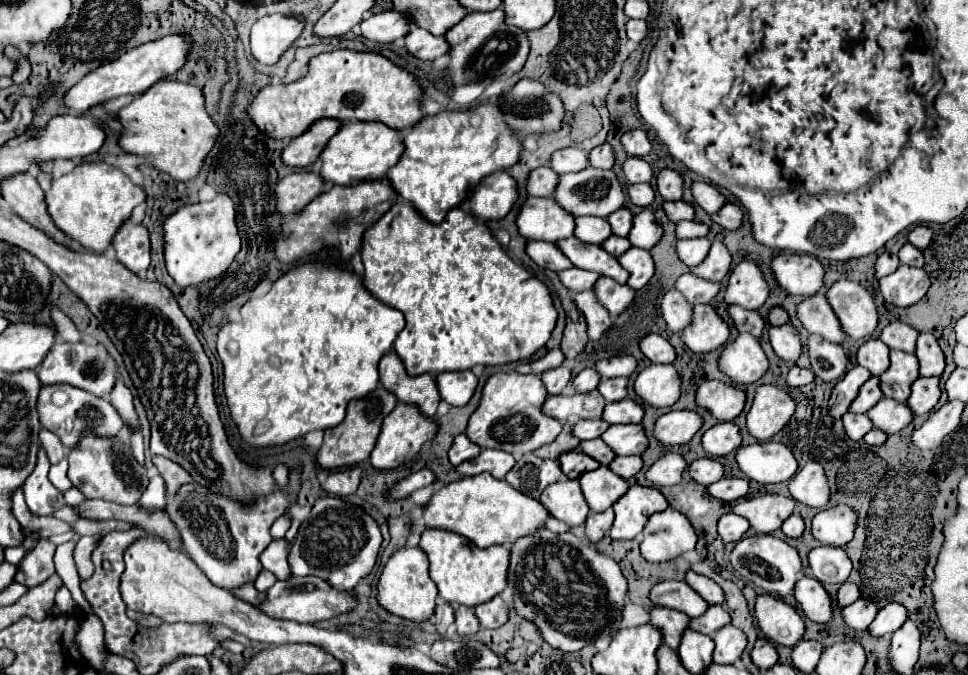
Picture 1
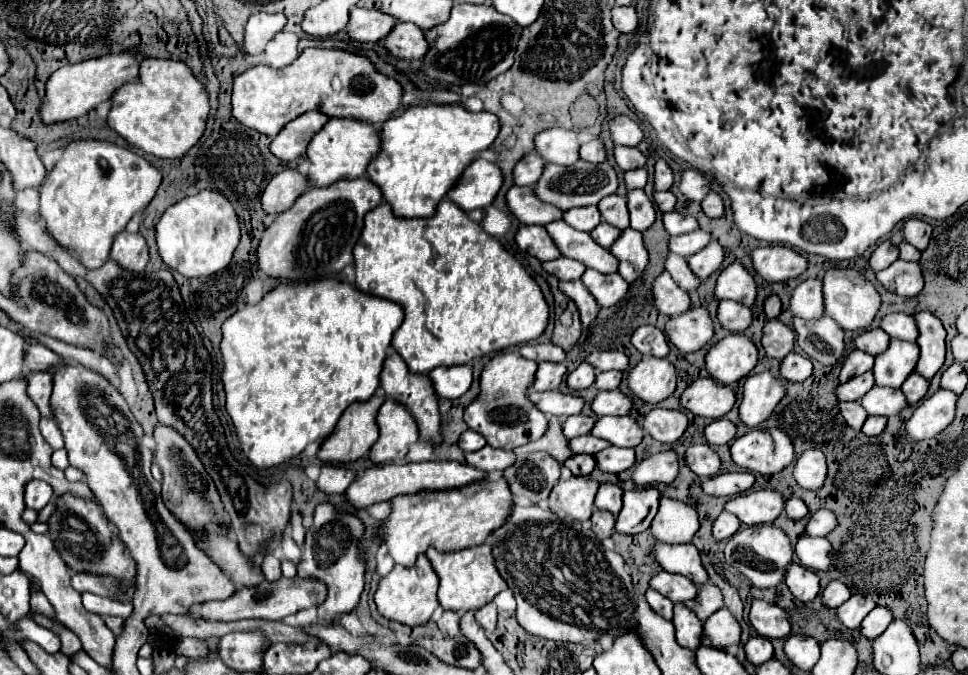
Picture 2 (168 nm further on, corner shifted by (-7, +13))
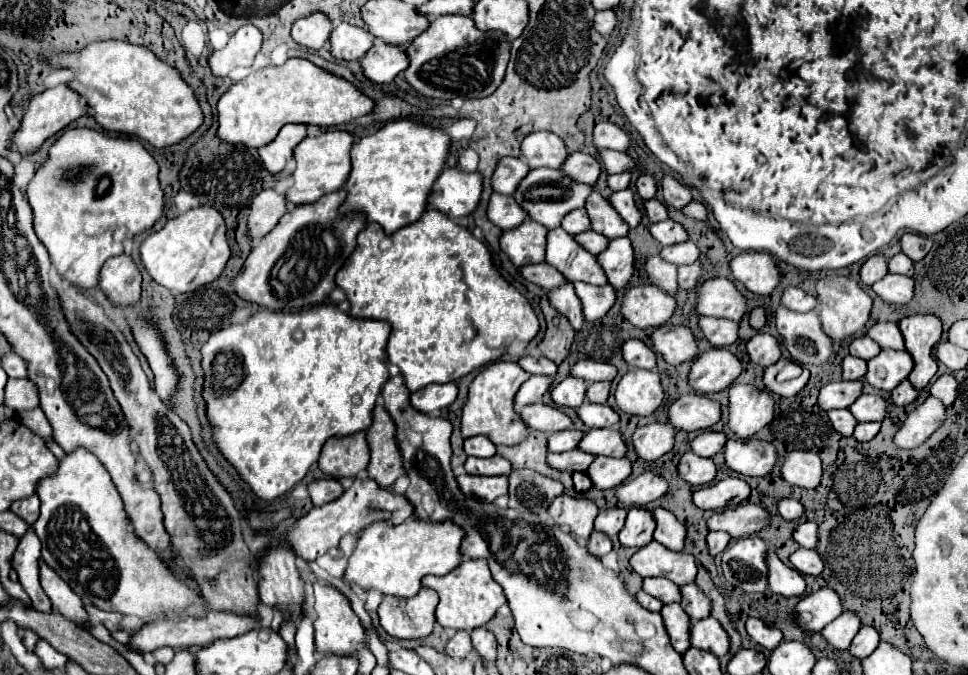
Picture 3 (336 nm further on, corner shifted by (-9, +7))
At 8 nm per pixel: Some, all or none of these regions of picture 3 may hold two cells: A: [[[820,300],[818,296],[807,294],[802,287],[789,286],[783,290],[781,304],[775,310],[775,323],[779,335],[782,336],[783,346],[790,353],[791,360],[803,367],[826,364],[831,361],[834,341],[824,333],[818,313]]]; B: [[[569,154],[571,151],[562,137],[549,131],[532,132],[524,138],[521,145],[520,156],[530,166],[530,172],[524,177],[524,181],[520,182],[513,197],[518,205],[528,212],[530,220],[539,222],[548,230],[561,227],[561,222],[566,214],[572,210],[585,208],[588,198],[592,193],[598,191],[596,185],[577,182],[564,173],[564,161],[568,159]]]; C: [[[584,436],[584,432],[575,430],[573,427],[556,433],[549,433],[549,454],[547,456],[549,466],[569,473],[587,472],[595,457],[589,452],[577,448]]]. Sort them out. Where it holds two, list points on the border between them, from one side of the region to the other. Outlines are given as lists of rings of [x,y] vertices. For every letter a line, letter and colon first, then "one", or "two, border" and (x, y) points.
A: two, border (780, 304), (793, 311), (817, 311)
B: two, border (530, 169), (543, 166), (562, 169)
C: two, border (576, 447), (565, 451), (552, 451), (549, 453)

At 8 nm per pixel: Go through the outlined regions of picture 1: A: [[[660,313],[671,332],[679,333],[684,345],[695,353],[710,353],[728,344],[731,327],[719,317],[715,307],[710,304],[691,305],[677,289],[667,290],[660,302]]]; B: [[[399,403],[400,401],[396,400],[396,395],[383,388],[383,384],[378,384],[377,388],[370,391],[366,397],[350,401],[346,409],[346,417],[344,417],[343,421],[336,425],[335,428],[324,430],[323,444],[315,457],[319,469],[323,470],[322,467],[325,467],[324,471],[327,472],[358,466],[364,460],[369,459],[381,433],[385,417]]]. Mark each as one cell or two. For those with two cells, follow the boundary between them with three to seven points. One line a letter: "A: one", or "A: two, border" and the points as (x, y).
A: two, border (693, 305), (691, 321), (680, 334)
B: one

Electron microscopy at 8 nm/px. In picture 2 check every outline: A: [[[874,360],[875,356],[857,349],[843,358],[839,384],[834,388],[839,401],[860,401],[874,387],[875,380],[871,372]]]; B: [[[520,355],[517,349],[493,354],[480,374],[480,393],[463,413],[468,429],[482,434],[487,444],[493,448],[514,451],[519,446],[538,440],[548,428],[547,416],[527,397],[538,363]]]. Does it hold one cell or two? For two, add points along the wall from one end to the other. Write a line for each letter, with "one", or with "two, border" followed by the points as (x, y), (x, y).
A: two, border (870, 371), (853, 375), (845, 382), (839, 383)
B: one

